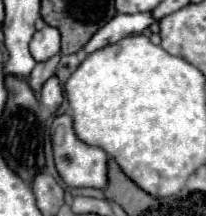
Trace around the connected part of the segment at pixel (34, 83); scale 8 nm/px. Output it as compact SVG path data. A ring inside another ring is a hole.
M55 55L53 59L47 59L45 63L37 63L37 65L33 67L33 71L31 71L31 75L29 75L27 81L29 81L29 85L31 85L31 89L33 89L35 93L39 93L41 87L43 87L43 83L55 73L57 63L59 63L59 57Z

